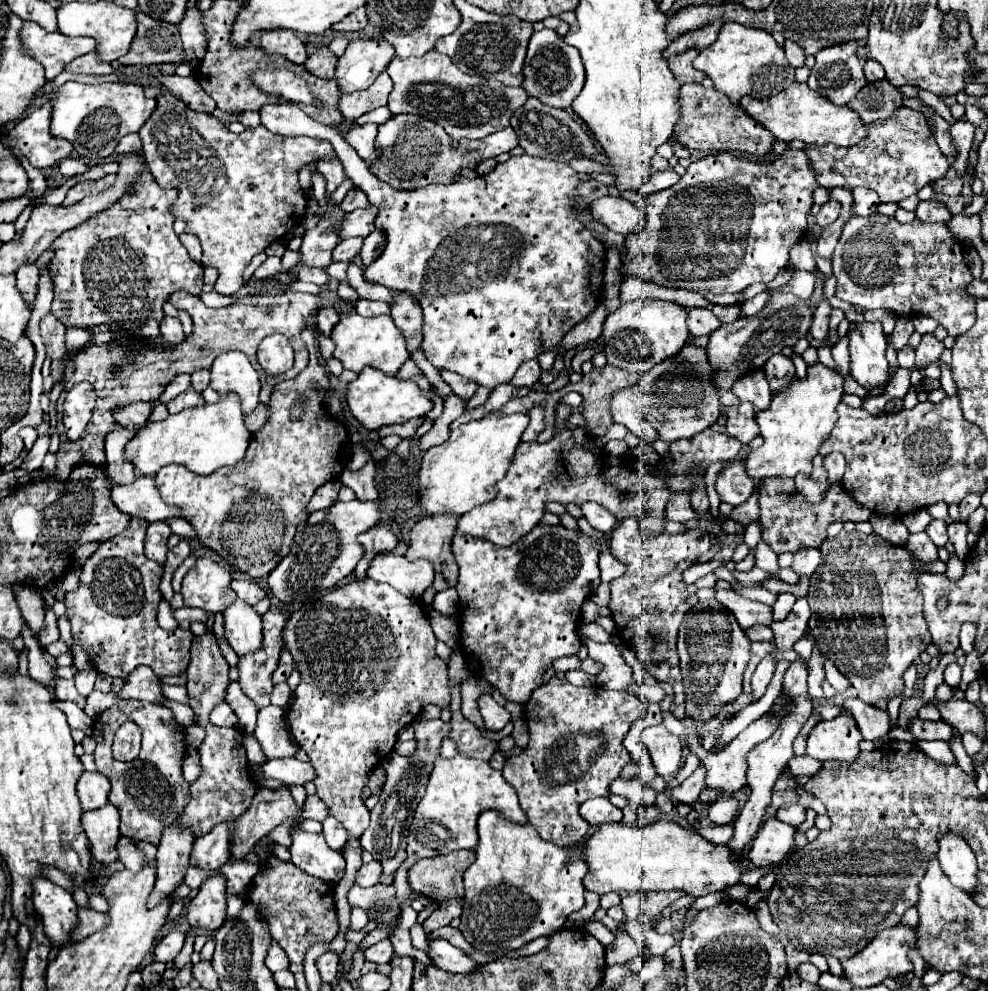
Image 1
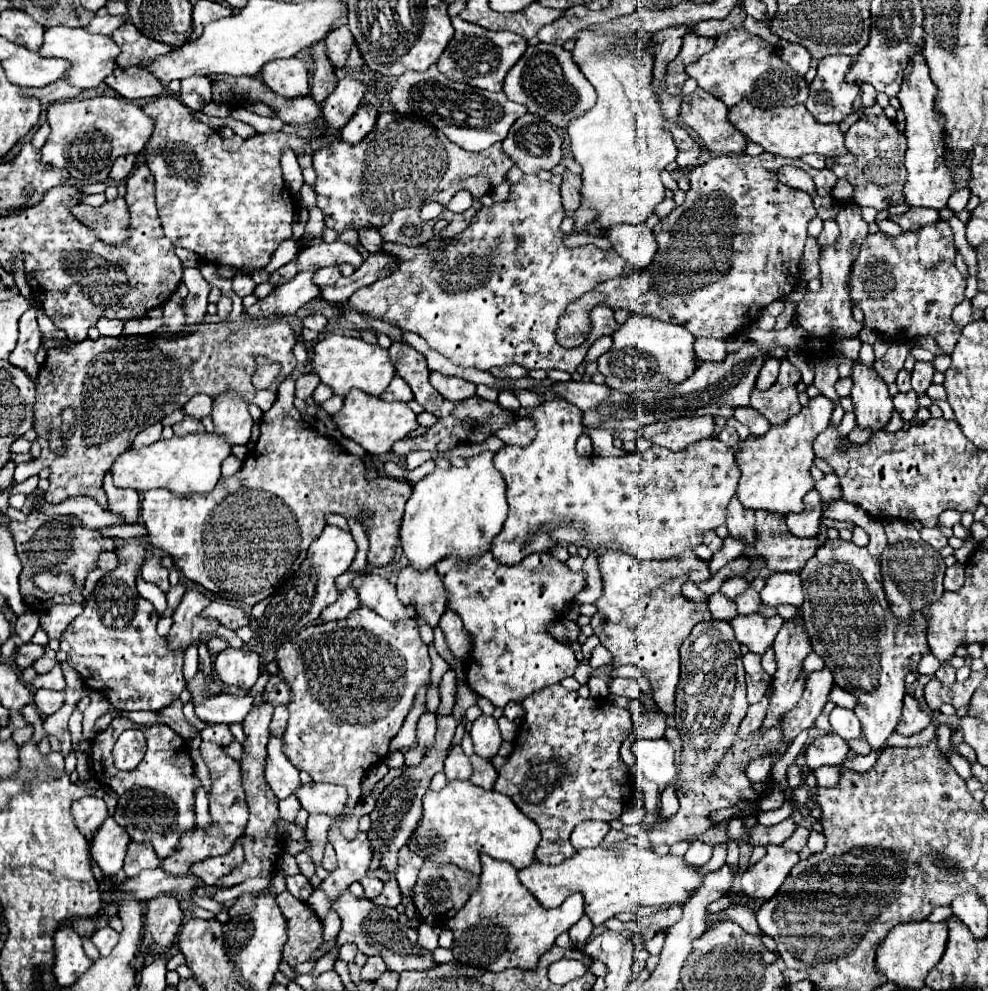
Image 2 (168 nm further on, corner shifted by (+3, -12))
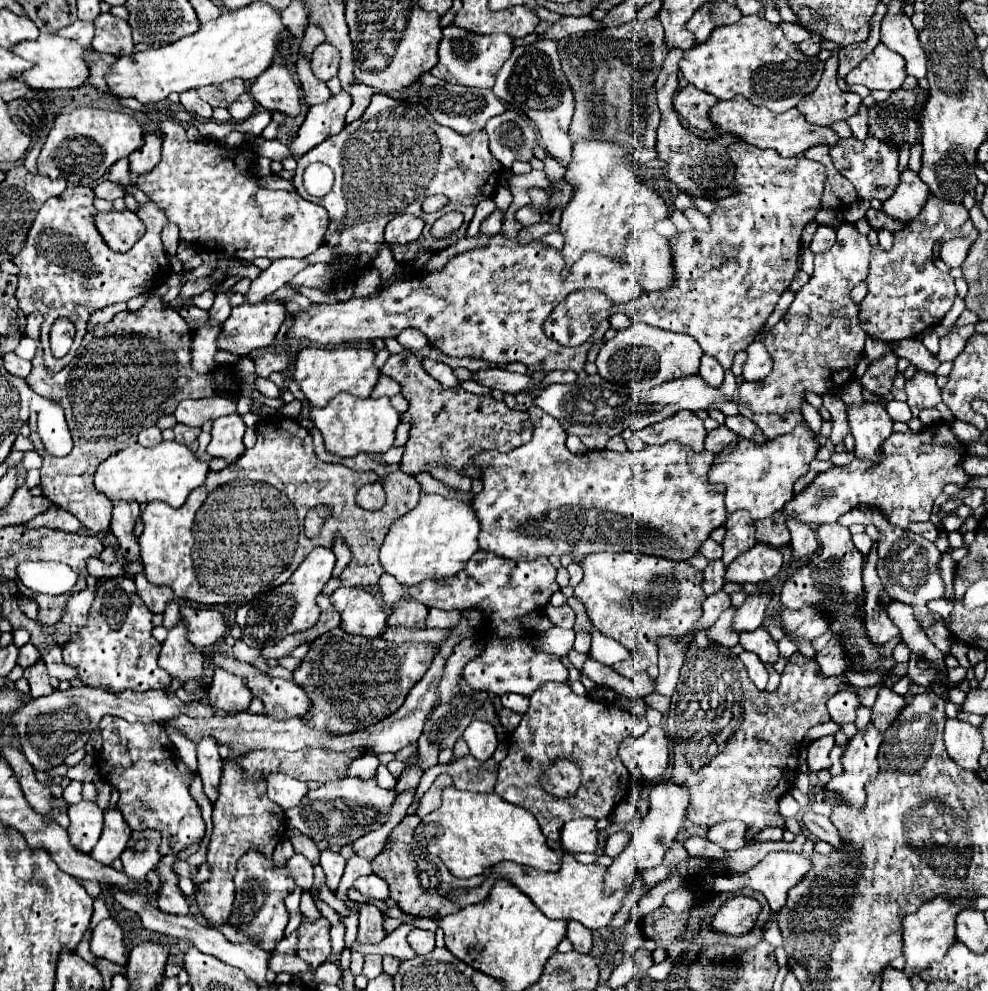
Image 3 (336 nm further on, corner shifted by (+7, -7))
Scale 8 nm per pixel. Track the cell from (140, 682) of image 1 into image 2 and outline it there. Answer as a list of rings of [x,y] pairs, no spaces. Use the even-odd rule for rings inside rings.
[[[175,700],[173,704],[165,706],[163,710],[159,710],[161,720],[163,720],[163,724],[167,724],[169,728],[173,728],[181,738],[193,740],[193,736],[197,734],[197,728],[187,722],[187,718],[183,716],[183,710],[181,710],[181,708],[183,708],[183,702],[181,702],[181,700]]]

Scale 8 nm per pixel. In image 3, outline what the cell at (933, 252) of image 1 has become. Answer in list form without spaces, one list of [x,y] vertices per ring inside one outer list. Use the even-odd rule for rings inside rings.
[[[931,195],[925,203],[925,209],[915,217],[915,221],[909,221],[907,227],[897,233],[897,241],[893,243],[891,251],[881,251],[879,247],[873,247],[869,273],[865,279],[867,295],[859,305],[859,321],[869,337],[881,339],[885,343],[897,343],[939,325],[939,321],[951,309],[957,291],[955,279],[949,273],[941,273],[931,261],[935,237],[931,237],[927,229],[947,227],[949,231],[961,227],[967,219],[969,211],[965,211],[963,205],[939,201]]]

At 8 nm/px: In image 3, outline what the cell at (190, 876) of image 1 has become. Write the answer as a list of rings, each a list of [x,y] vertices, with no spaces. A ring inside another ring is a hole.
[[[284,839],[279,842],[273,852],[273,861],[275,863],[274,869],[277,870],[279,866],[284,865],[293,853],[295,853],[295,851],[289,839]]]

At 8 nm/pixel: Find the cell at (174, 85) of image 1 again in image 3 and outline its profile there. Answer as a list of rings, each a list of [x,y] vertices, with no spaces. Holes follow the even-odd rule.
[[[91,53],[89,57],[87,57],[87,65],[89,65],[89,69],[91,69],[91,79],[89,79],[89,83],[93,85],[93,87],[97,87],[97,89],[101,89],[103,93],[111,93],[109,91],[109,85],[107,85],[107,81],[105,81],[105,73],[107,71],[111,71],[111,67],[115,65],[115,61],[117,61],[117,57],[115,55],[101,55],[101,53]]]

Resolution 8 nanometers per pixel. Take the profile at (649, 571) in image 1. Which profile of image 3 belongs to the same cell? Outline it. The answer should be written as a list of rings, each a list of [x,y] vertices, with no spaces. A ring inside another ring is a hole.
[[[591,553],[581,559],[583,581],[575,587],[575,597],[579,597],[587,609],[591,623],[607,637],[619,641],[631,651],[629,659],[613,665],[613,671],[633,679],[637,673],[645,671],[649,665],[657,665],[659,659],[659,637],[685,637],[703,613],[703,571],[691,567],[689,563],[675,563],[663,557],[645,553]],[[691,581],[691,585],[685,585]],[[651,599],[657,599],[659,607],[645,607]],[[633,603],[643,603],[635,607]]]

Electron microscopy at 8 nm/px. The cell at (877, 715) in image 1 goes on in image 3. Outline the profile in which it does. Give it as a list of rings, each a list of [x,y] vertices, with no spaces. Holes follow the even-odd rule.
[[[843,691],[837,693],[835,697],[831,697],[827,701],[827,709],[831,715],[831,721],[835,721],[837,725],[845,725],[845,723],[855,723],[855,709],[859,705],[859,699],[855,693]]]

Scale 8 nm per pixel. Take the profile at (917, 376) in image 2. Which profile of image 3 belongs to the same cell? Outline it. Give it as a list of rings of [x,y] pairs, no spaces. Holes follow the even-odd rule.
[[[917,371],[907,379],[905,393],[911,407],[935,407],[941,401],[941,389],[935,383],[935,375],[925,371]]]

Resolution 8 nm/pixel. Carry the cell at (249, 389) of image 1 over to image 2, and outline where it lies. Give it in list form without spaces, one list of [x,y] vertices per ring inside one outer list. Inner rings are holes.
[[[227,392],[215,398],[213,404],[213,424],[215,434],[225,436],[231,446],[247,444],[253,428],[253,418],[249,414],[249,404],[239,398],[235,392]]]

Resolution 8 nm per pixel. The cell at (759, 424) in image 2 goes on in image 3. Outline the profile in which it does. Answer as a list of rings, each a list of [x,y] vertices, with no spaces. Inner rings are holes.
[[[735,415],[735,417],[727,417],[725,419],[725,425],[735,431],[739,437],[747,437],[751,439],[753,443],[763,443],[765,437],[761,435],[761,429],[753,423],[753,421],[747,421],[747,417],[743,415]]]

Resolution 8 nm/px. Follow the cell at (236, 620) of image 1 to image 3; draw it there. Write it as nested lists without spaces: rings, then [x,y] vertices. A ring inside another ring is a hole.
[[[215,669],[213,681],[209,685],[211,705],[229,713],[239,713],[247,711],[251,699],[253,695],[247,687],[247,681],[243,681],[243,677],[235,677],[227,669]]]

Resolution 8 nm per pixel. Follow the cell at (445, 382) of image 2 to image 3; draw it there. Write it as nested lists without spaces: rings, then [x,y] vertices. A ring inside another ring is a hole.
[[[423,359],[423,369],[443,385],[443,389],[451,389],[451,387],[459,387],[461,381],[455,377],[455,371],[441,363],[441,361],[433,361],[433,359]]]

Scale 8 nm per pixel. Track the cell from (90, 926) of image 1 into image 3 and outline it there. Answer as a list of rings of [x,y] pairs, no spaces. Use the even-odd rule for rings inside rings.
[[[103,919],[91,931],[91,953],[113,963],[127,963],[127,949],[123,947],[123,931],[115,919]]]

